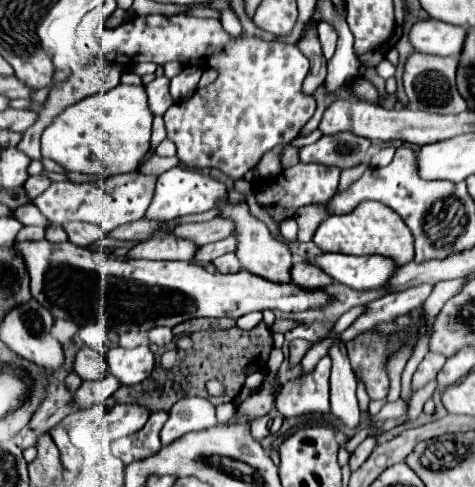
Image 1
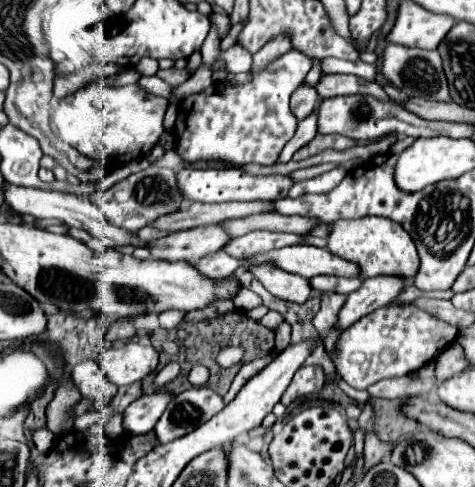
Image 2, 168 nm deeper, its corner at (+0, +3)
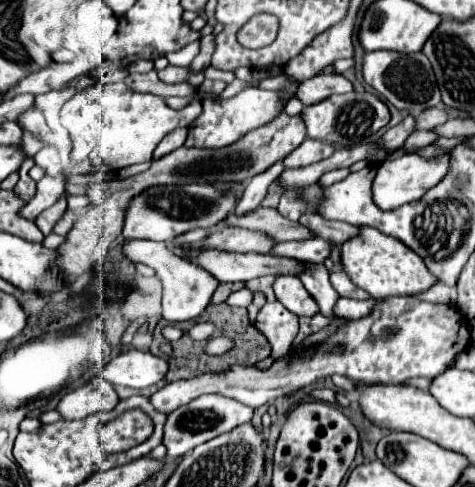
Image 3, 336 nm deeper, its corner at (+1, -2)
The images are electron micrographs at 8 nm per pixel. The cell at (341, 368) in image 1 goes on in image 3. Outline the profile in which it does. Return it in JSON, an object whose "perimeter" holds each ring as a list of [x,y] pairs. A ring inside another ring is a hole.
{"perimeter":[[[309,264],[307,270],[303,274],[299,274],[303,286],[307,288],[307,292],[315,298],[315,302],[319,304],[319,312],[327,318],[333,316],[333,308],[335,302],[339,300],[339,294],[335,294],[333,286],[329,284],[329,272],[323,264]]]}

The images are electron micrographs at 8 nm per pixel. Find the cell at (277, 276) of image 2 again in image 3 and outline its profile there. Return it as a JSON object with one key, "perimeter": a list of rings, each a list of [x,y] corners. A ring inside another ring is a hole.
{"perimeter":[[[279,276],[273,284],[273,292],[277,300],[297,316],[313,316],[319,312],[319,306],[311,298],[311,294],[295,276]]]}

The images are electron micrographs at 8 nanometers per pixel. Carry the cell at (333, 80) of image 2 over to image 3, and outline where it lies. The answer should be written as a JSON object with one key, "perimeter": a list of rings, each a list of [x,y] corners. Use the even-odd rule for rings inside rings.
{"perimeter":[[[319,74],[309,80],[303,80],[295,96],[301,98],[301,102],[307,106],[307,104],[325,100],[331,94],[343,94],[343,92],[353,92],[353,90],[355,90],[353,84],[341,74]]]}

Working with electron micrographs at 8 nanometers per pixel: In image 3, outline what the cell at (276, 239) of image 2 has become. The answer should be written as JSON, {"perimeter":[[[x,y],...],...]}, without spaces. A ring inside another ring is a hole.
{"perimeter":[[[307,238],[303,242],[277,242],[277,246],[271,248],[271,254],[275,256],[291,256],[305,262],[321,264],[329,256],[331,244],[321,238]]]}

